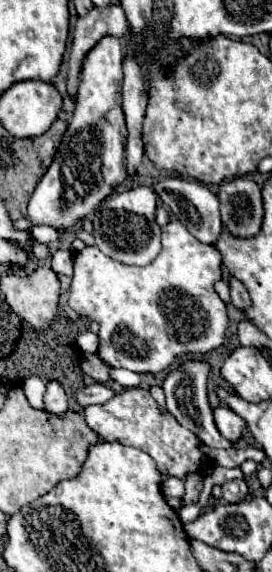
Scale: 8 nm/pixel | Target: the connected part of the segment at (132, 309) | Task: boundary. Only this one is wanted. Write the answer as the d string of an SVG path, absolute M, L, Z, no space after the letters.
M171 220L163 226L163 250L149 266L127 266L105 256L97 246L85 246L75 254L75 268L69 290L69 306L97 320L99 328L99 348L97 356L103 364L113 368L127 368L133 372L165 370L183 356L203 356L227 342L229 316L227 306L215 292L215 282L223 278L223 256L213 244L203 244L179 222Z

